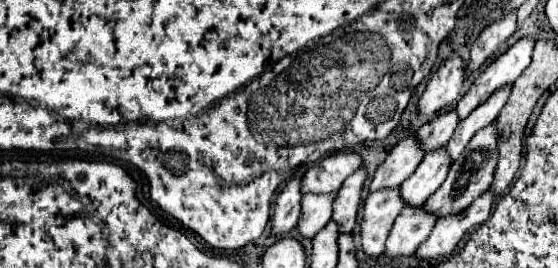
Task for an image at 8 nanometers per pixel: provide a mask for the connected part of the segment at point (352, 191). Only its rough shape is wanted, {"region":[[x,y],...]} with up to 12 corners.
{"region":[[367,168],[347,176],[333,204],[339,232],[351,232]]}

